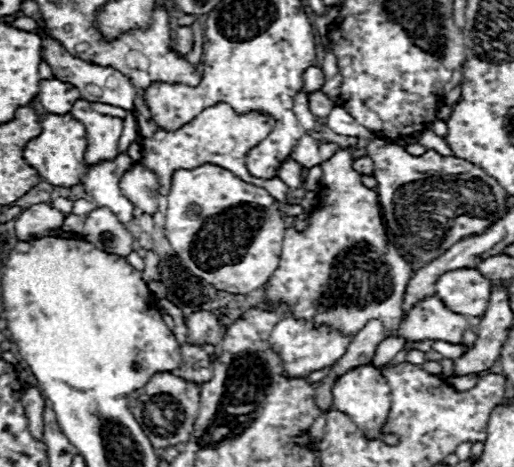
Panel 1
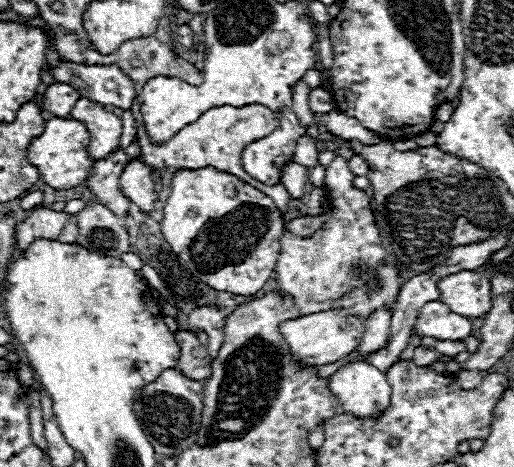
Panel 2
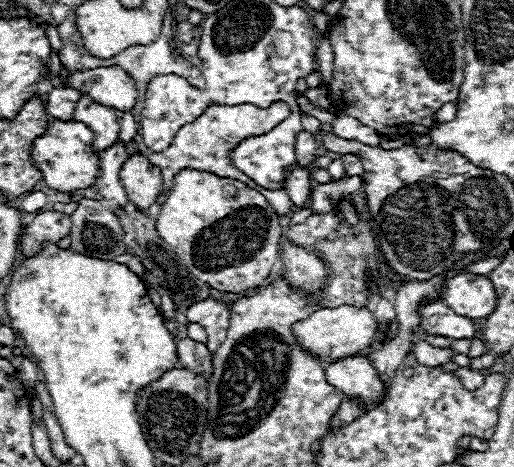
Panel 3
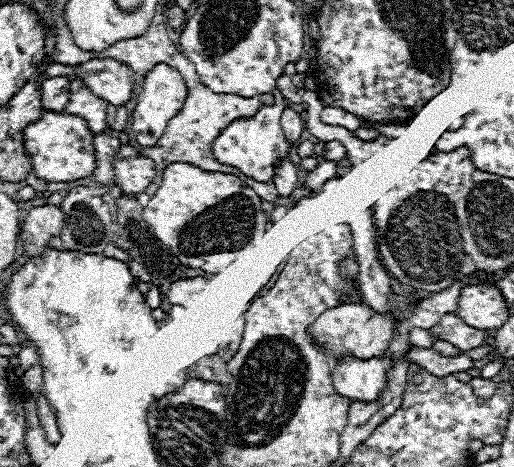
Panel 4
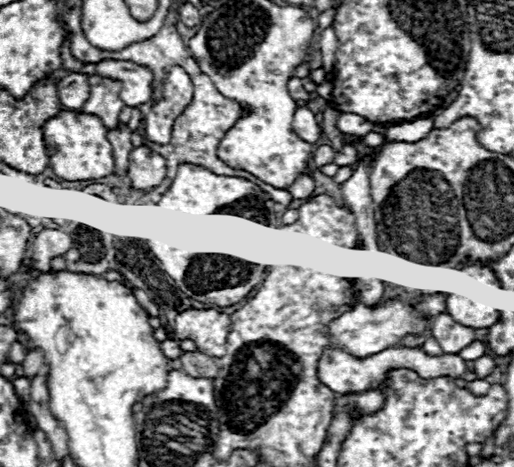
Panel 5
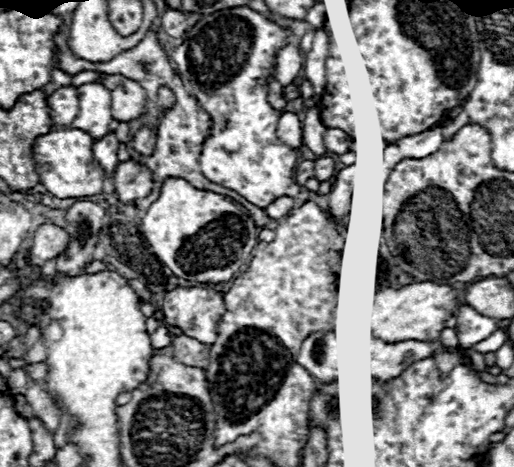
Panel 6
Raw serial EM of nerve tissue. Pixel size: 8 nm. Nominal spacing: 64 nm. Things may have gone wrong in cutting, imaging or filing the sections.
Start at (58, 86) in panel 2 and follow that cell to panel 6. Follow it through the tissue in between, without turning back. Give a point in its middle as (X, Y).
(64, 105)

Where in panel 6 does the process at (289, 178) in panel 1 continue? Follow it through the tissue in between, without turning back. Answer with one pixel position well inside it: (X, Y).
(279, 209)

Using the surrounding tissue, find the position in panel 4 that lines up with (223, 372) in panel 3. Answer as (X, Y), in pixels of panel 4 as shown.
(236, 386)

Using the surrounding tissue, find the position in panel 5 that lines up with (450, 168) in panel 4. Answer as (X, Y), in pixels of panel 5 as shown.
(448, 145)

